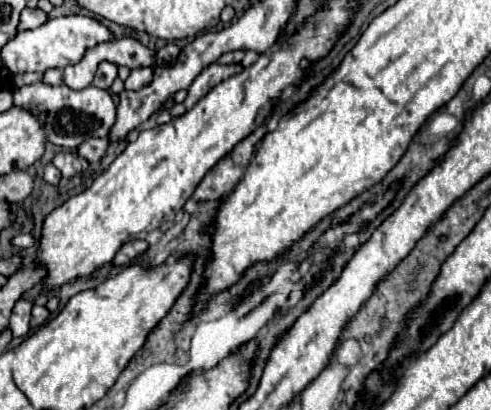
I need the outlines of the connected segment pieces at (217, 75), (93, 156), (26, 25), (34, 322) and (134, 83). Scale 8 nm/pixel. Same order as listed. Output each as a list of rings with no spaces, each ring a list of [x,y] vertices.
[[[211,64],[211,66],[207,66],[207,68],[193,80],[193,84],[189,86],[187,98],[185,98],[181,104],[173,104],[173,108],[169,110],[171,116],[175,118],[175,116],[185,114],[185,112],[187,112],[189,108],[193,108],[193,106],[197,104],[197,100],[201,100],[213,86],[217,86],[219,82],[227,80],[227,78],[233,76],[233,74],[239,74],[241,70],[243,70],[241,64],[227,64],[227,66],[223,66],[223,64]]]
[[[93,138],[93,140],[85,140],[85,144],[81,144],[81,148],[77,148],[77,154],[81,158],[85,158],[89,164],[99,162],[105,152],[107,152],[109,140],[107,138]]]
[[[25,8],[19,16],[19,24],[17,24],[17,30],[33,30],[33,28],[39,28],[41,24],[45,24],[47,20],[47,14],[39,8]]]
[[[33,304],[33,312],[31,312],[31,328],[39,328],[49,320],[49,310],[45,306],[37,306]]]
[[[145,66],[145,68],[137,68],[129,74],[129,78],[125,80],[125,88],[127,90],[141,90],[143,86],[147,86],[153,80],[153,66]]]

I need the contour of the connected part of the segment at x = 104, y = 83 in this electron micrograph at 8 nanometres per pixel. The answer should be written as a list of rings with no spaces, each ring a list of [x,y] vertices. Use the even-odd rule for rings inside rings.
[[[99,62],[95,78],[93,78],[93,86],[97,88],[111,88],[111,82],[117,78],[117,64],[111,62]]]

